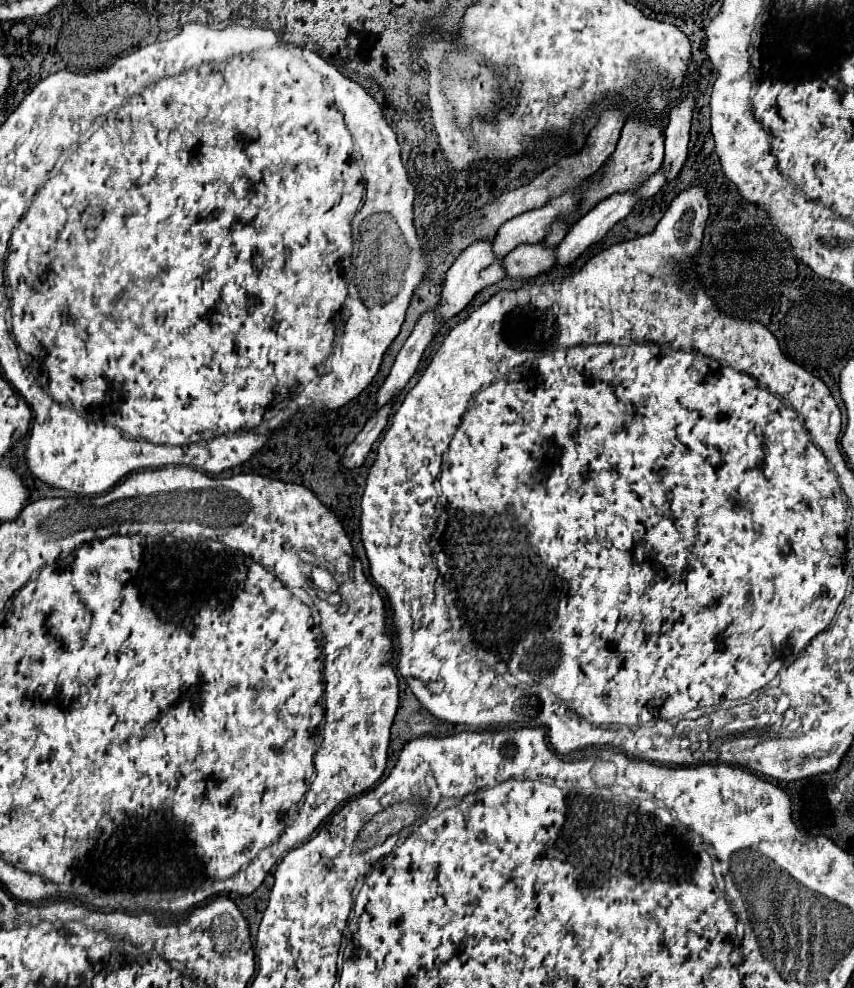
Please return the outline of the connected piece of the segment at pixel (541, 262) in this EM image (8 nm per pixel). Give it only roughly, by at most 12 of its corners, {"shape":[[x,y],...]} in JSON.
{"shape":[[521,243],[505,257],[509,277],[535,277],[555,265],[547,243]]}

